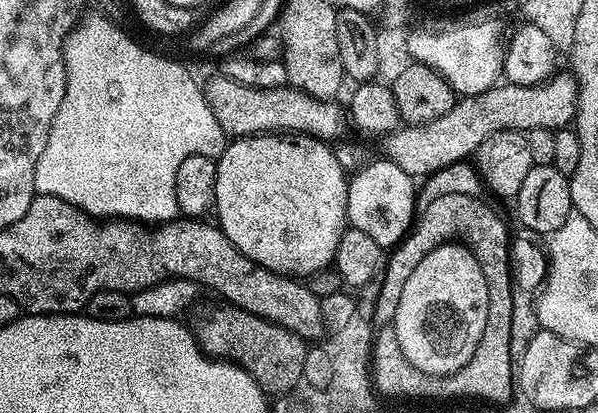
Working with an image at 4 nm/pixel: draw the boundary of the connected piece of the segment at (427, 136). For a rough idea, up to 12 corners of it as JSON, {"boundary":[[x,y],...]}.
{"boundary":[[555,73],[459,98],[389,136],[389,158],[425,177],[497,131],[575,122],[579,83]]}

